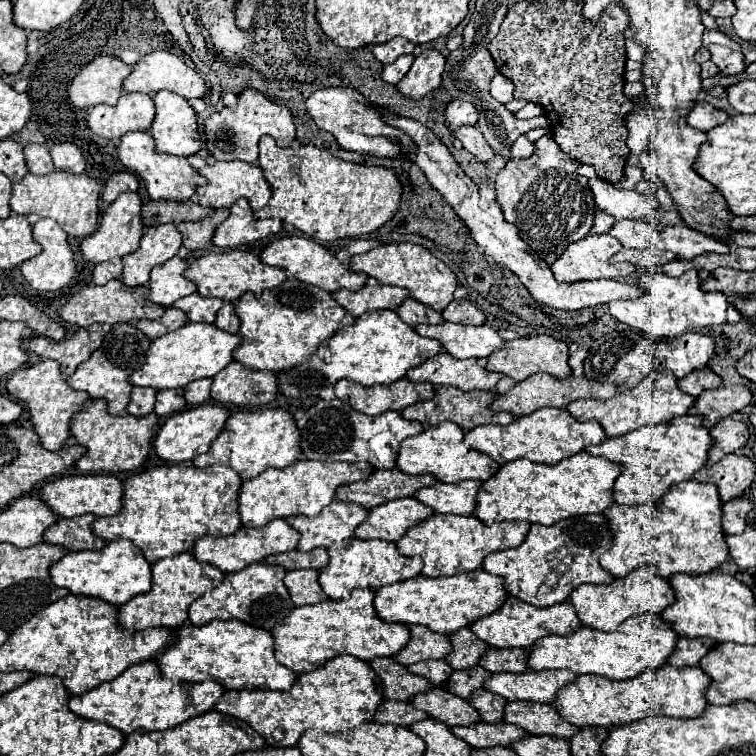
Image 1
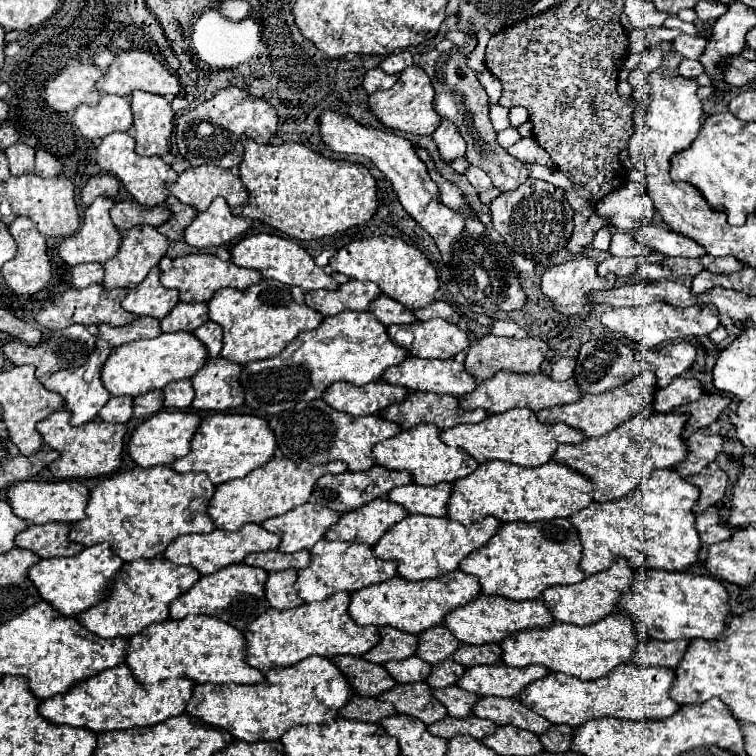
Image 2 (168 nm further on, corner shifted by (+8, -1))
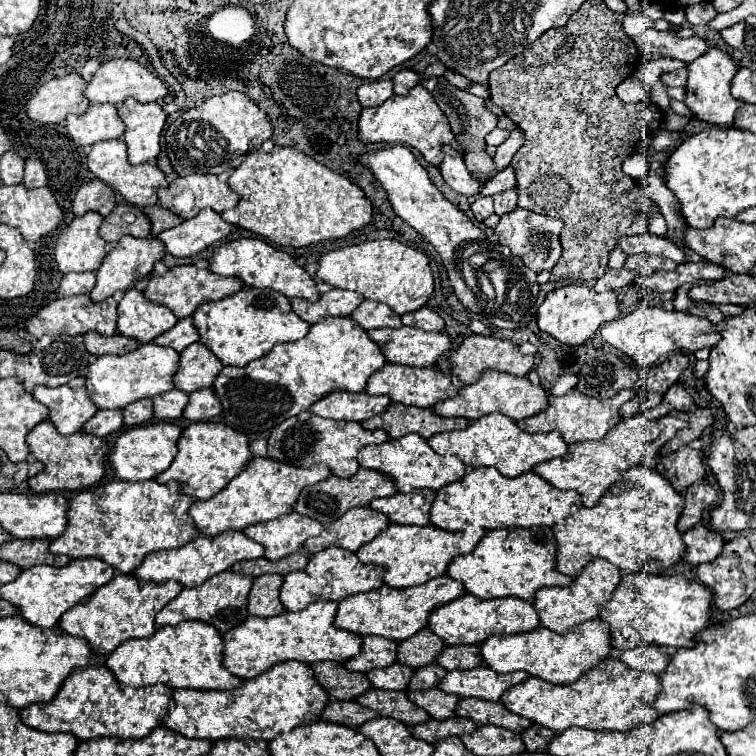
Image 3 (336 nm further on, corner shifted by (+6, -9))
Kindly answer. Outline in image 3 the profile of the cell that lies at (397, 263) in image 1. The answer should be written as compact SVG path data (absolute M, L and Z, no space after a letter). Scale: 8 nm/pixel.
M368 240L356 246L326 252L318 260L316 276L334 288L354 290L364 298L384 302L400 316L420 310L434 290L428 258L398 240Z

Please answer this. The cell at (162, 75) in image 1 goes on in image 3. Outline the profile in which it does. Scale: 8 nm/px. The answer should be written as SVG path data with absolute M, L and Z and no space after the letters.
M126 58L102 62L94 72L92 80L88 82L88 86L84 88L84 96L90 100L90 104L100 104L100 102L122 104L126 98L134 98L138 102L156 102L156 100L164 100L166 94L168 88L164 86L164 82L160 82L156 74L140 66L136 60L126 60Z

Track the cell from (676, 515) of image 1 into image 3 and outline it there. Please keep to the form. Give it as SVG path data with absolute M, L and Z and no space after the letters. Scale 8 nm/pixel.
M632 466L626 470L624 478L610 486L608 492L600 498L600 504L592 508L580 508L578 512L570 514L568 518L556 522L552 526L554 538L558 542L556 546L556 570L568 576L576 576L592 558L604 558L612 562L622 572L662 572L668 566L674 566L680 556L684 554L682 536L676 530L676 522L680 518L680 512L684 508L684 498L668 484L664 476L660 476L656 470L650 470L648 466Z

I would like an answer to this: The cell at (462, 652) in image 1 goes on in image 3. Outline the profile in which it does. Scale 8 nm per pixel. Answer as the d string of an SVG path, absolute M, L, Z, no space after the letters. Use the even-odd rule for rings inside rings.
M422 628L420 632L416 632L416 636L398 644L396 662L406 664L410 668L420 668L436 662L436 656L442 652L442 648L444 648L444 642L428 628ZM414 660L424 660L424 662L414 662Z

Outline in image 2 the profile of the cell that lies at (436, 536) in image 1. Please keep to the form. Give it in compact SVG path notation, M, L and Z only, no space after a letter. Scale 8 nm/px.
M406 516L402 522L392 526L380 542L374 546L374 554L382 560L398 562L398 574L406 580L426 580L438 578L446 572L452 572L460 566L462 558L466 558L472 550L484 546L496 530L500 530L502 522L494 516L488 516L482 522L464 526L460 522L448 518L434 518L434 516Z

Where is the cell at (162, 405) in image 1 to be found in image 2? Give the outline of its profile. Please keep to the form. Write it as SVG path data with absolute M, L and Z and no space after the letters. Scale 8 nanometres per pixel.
M152 390L148 394L134 398L134 416L138 416L138 418L148 418L160 410L164 410L162 390Z

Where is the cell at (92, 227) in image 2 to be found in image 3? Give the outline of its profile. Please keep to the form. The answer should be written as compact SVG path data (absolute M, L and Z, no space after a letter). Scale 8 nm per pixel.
M86 212L74 218L56 238L54 258L62 274L68 272L94 272L106 256L106 242L100 238L98 228L102 216Z

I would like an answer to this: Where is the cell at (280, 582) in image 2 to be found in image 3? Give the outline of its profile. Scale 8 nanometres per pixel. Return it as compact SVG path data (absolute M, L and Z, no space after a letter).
M280 574L258 576L248 594L248 612L252 616L268 616L268 618L282 614L284 608L278 598L280 584L282 584Z

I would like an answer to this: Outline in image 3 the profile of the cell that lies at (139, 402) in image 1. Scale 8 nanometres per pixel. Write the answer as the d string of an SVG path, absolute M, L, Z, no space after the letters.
M98 410L92 420L82 426L82 432L104 438L112 432L118 432L122 426L122 410Z

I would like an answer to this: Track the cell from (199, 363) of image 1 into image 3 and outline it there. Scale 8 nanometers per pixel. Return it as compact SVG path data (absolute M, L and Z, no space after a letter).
M156 344L138 346L136 350L124 356L98 356L96 362L88 364L88 372L86 372L88 398L92 398L92 402L100 410L124 408L126 404L136 400L154 398L156 394L172 390L176 364L178 364L178 352Z

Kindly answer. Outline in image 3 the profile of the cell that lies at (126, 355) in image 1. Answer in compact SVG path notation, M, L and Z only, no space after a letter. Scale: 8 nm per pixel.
M74 378L66 386L46 388L38 386L32 396L48 408L48 420L62 436L70 436L82 428L82 424L98 410L86 396L84 378Z

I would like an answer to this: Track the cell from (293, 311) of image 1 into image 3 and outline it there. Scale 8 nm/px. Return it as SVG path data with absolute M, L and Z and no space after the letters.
M244 286L240 292L216 302L204 302L192 314L200 342L224 364L246 366L272 350L276 342L292 342L304 338L310 324L292 312L290 300L274 290L258 290Z

